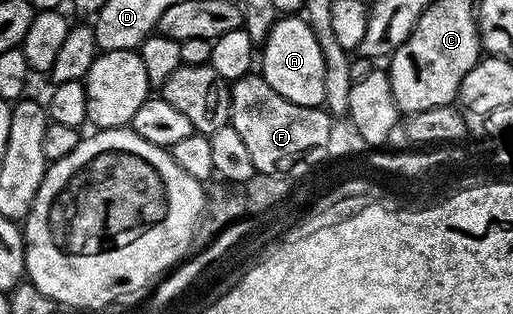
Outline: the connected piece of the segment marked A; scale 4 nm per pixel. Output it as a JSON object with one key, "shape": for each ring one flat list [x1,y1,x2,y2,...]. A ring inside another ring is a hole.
{"shape":[[280,17,268,31,268,38,262,44,264,56,259,56,258,67,262,72,262,77,271,85,276,92,286,101,294,101,298,105,307,107,319,107,324,103,323,95,323,57,322,49,319,48,315,33,304,17]]}

